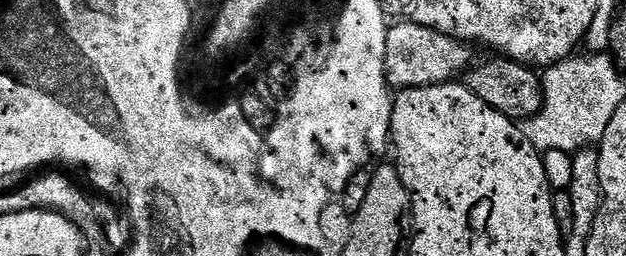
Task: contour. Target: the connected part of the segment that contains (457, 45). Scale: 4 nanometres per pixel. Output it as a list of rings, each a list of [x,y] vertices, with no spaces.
[[[394,23],[387,34],[385,76],[389,80],[390,89],[453,82],[474,63],[475,57],[469,53],[470,45],[466,41],[456,40],[446,32],[437,32],[434,28],[422,24],[400,23]]]

